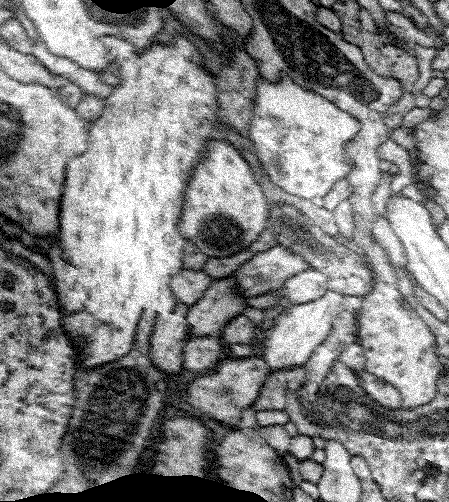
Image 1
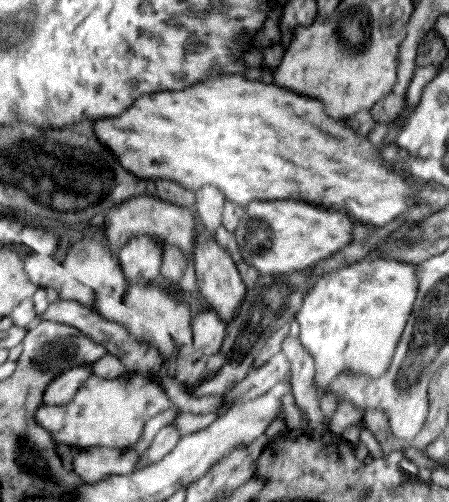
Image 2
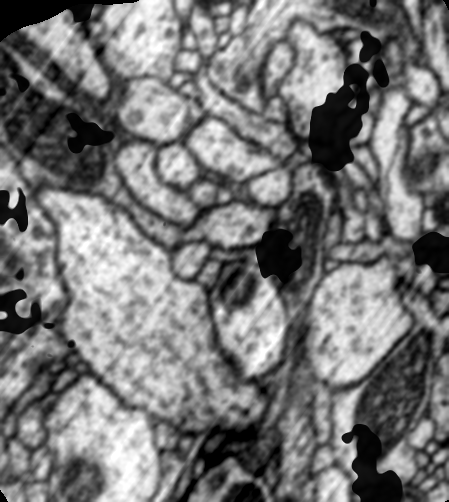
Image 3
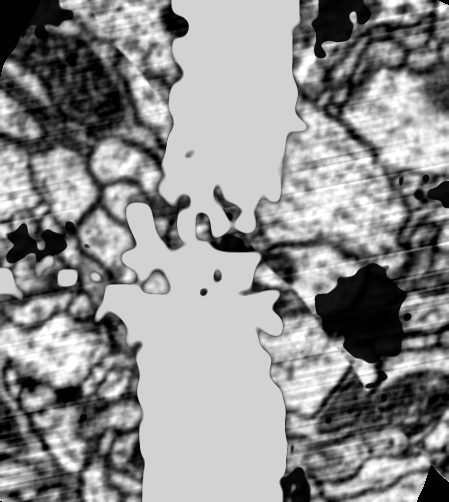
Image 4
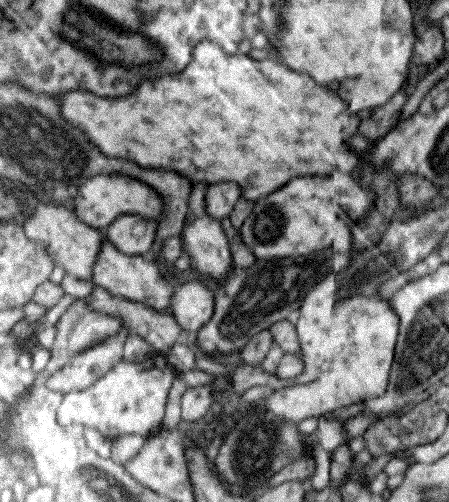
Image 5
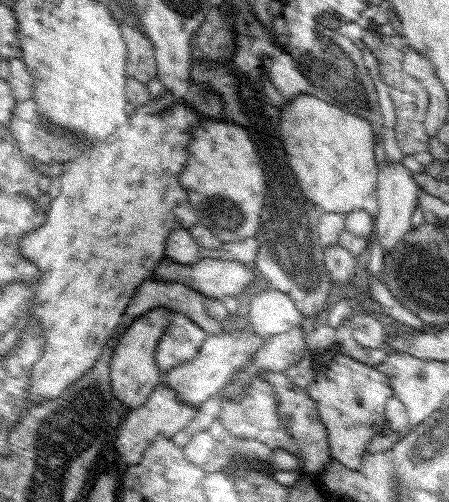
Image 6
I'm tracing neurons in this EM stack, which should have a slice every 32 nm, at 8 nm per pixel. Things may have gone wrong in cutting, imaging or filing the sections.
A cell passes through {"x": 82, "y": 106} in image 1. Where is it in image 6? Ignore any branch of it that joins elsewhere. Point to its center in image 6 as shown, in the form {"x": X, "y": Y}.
{"x": 137, "y": 94}

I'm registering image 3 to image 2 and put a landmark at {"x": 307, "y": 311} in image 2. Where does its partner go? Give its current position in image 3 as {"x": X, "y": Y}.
{"x": 324, "y": 285}

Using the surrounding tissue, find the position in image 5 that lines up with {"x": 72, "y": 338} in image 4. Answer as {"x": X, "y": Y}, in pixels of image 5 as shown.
{"x": 136, "y": 380}

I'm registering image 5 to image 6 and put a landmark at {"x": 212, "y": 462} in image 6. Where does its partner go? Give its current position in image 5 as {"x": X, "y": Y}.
{"x": 38, "y": 307}

